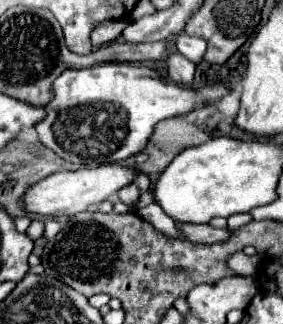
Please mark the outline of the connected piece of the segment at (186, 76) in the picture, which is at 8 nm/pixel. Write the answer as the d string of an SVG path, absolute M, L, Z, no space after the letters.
M172 53L166 59L166 67L168 67L168 75L180 83L180 85L192 85L194 81L194 63L188 61L182 53Z

